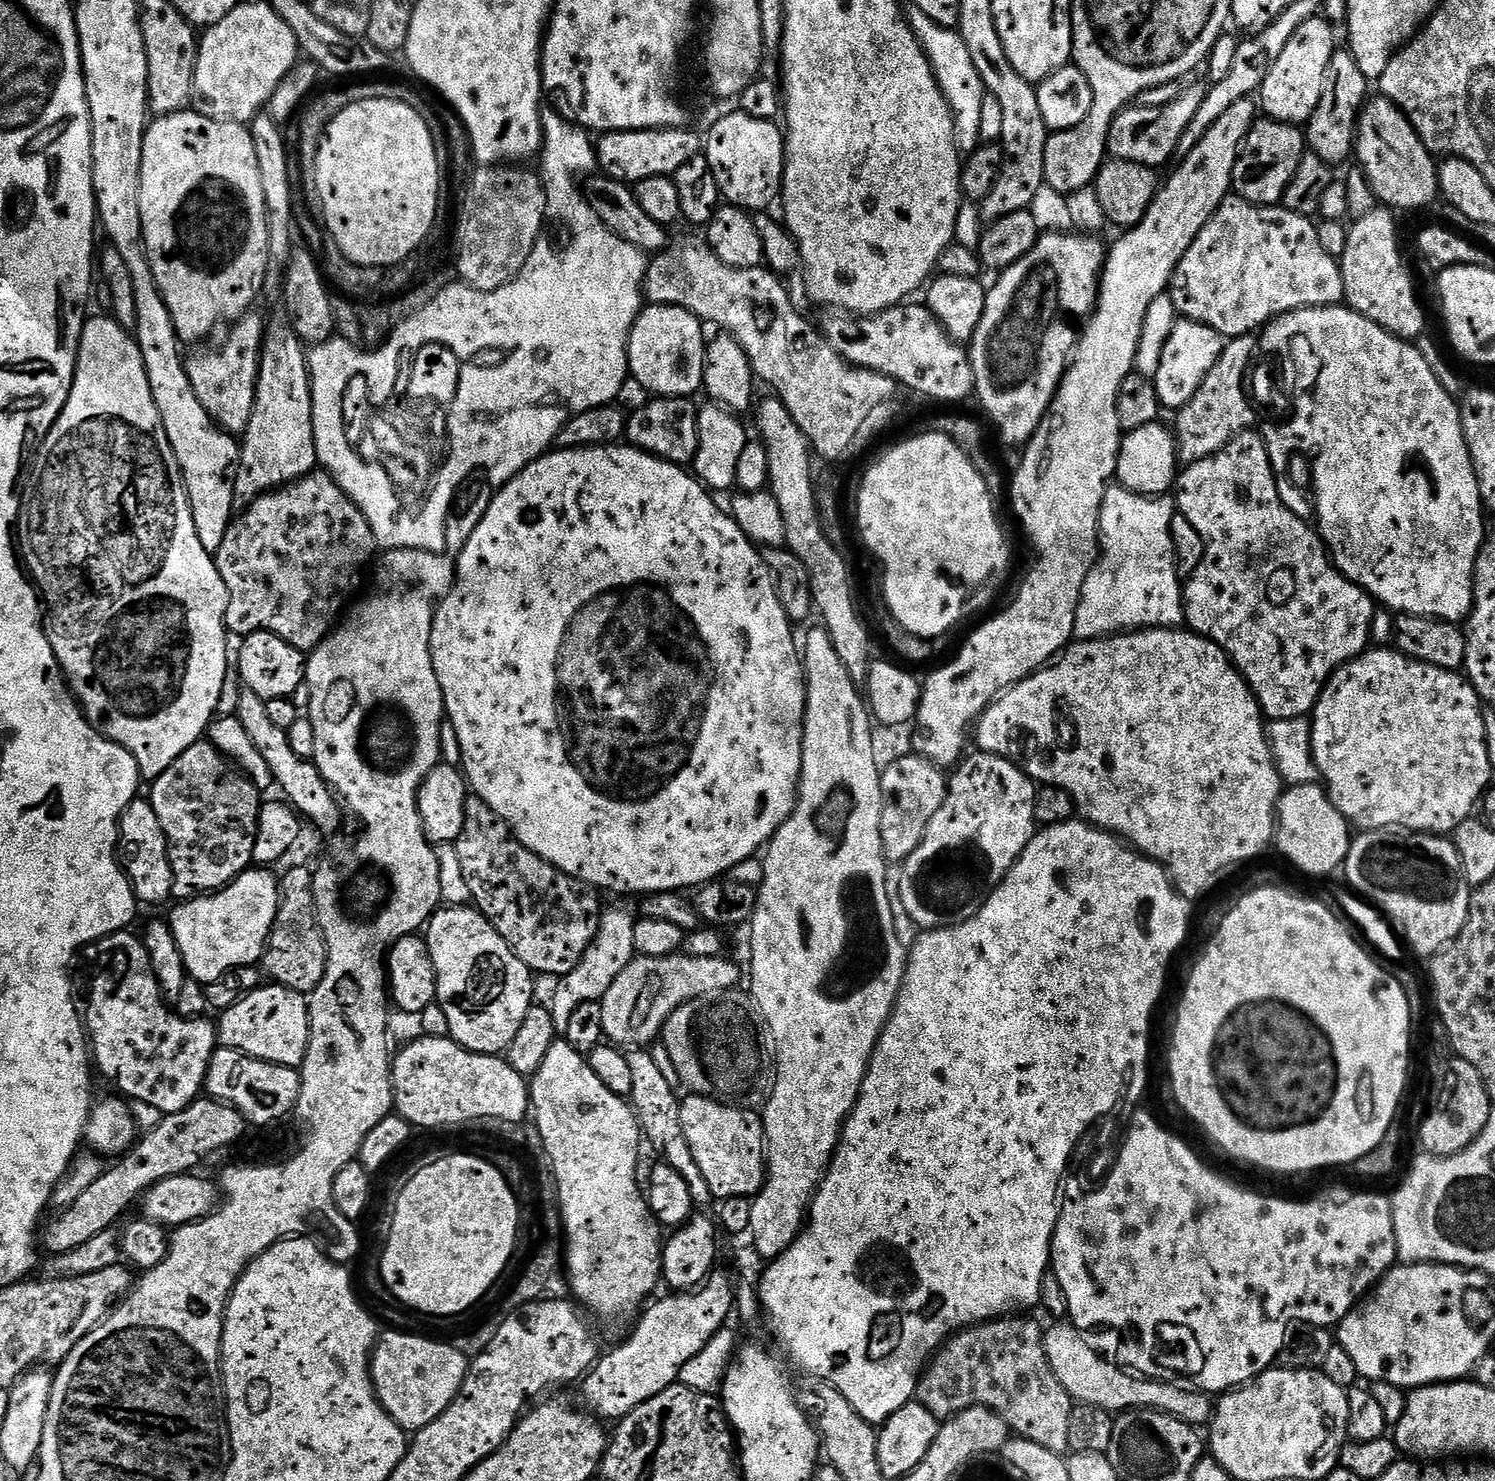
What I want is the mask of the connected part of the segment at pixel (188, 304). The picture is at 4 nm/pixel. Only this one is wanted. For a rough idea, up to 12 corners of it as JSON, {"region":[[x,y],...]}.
{"region":[[144,129],[148,265],[185,345],[253,311],[268,211],[252,134]]}

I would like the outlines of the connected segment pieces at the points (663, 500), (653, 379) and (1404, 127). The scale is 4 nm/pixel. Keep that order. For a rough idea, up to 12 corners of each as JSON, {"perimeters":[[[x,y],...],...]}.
{"perimeters":[[[549,450],[430,634],[469,789],[612,892],[796,809],[772,569]],[[648,304],[628,371],[656,398],[704,387],[705,325]],[[1365,103],[1354,156],[1392,210],[1438,200],[1437,161],[1398,105]]]}

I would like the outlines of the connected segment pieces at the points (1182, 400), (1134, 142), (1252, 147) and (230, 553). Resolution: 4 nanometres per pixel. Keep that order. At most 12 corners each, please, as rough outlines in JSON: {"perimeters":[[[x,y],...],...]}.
{"perimeters":[[[1177,319],[1154,377],[1161,409],[1182,409],[1225,337]],[[1205,85],[1164,108],[1125,108],[1108,152],[1159,169],[1176,147]],[[1257,119],[1232,171],[1235,195],[1276,206],[1306,136]],[[327,472],[257,497],[214,554],[233,637],[310,654],[377,552]]]}

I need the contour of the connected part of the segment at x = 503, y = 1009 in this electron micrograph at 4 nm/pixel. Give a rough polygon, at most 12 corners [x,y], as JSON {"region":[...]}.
{"region":[[472,906],[426,925],[448,1036],[507,1053],[533,972]]}

